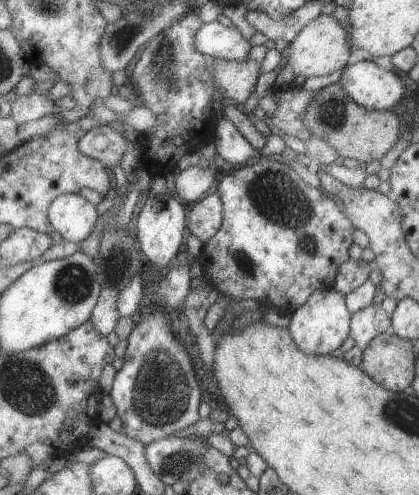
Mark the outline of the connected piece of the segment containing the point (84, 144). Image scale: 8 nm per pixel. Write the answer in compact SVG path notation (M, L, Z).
M100 125L93 127L80 139L79 147L85 155L99 159L114 169L120 166L127 142L126 137L110 125Z

